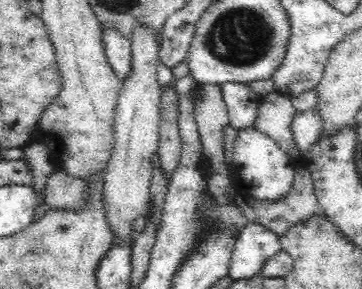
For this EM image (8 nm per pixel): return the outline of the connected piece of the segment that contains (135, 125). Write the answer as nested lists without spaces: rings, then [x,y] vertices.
[[[136,27],[131,40],[132,68],[122,84],[115,106],[115,145],[103,178],[103,203],[106,223],[113,232],[113,244],[130,244],[136,236],[134,222],[142,216],[150,201],[149,189],[152,176],[150,158],[158,148],[160,125],[160,85],[156,81],[159,51],[156,34],[150,28]]]

